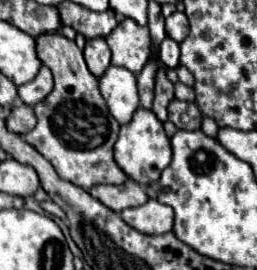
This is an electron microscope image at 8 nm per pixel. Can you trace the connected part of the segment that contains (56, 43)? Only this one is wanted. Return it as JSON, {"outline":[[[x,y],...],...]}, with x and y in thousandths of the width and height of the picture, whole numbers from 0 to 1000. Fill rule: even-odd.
{"outline":[[[206,119],[144,141],[144,207],[206,267],[214,311],[198,348],[136,393],[144,467],[105,489],[89,519],[160,563],[245,667],[323,704],[377,681],[479,681],[494,644],[440,593],[463,452],[432,430],[385,341],[377,289],[339,259],[323,193],[284,148]]]}

